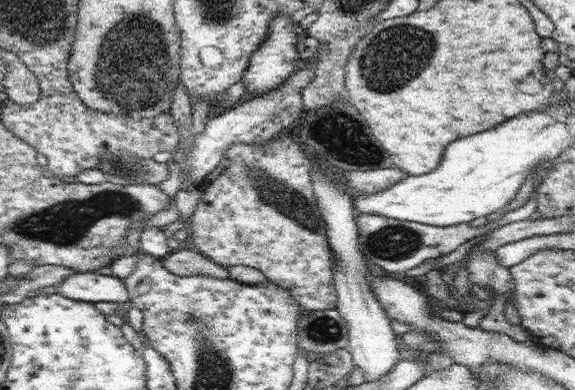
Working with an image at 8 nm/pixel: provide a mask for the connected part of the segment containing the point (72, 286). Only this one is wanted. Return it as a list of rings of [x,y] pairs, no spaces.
[[[95,271],[72,273],[57,286],[58,294],[72,300],[88,302],[118,302],[129,304],[129,292],[123,282],[114,275],[103,275]]]

